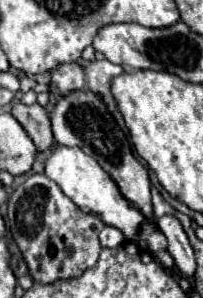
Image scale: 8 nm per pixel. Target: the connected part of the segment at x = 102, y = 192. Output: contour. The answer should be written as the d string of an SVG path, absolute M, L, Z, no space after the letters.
M57 145L51 149L49 157L45 159L45 175L55 181L61 191L85 213L95 213L103 219L105 225L117 227L123 231L127 241L135 241L137 231L139 231L139 223L143 223L143 215L141 211L137 211L121 193L119 187L115 185L115 181L101 169L101 165L91 159L89 155L85 155L79 147L63 147Z

